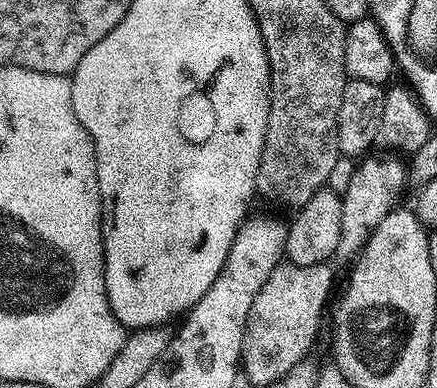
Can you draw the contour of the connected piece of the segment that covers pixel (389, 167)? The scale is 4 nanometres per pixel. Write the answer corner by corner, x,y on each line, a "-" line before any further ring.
381,151
385,153
370,152
364,156
353,168
351,180
347,185
347,191
340,194
341,210
343,211
343,219
341,220
341,238
339,239
339,247
336,256
354,258
361,252
361,248
365,245
369,236
375,231
375,227
379,227
379,223
383,223
383,219
387,219
387,215
398,208
401,192
407,186
407,165
404,160
400,161
400,156
394,155
389,151

